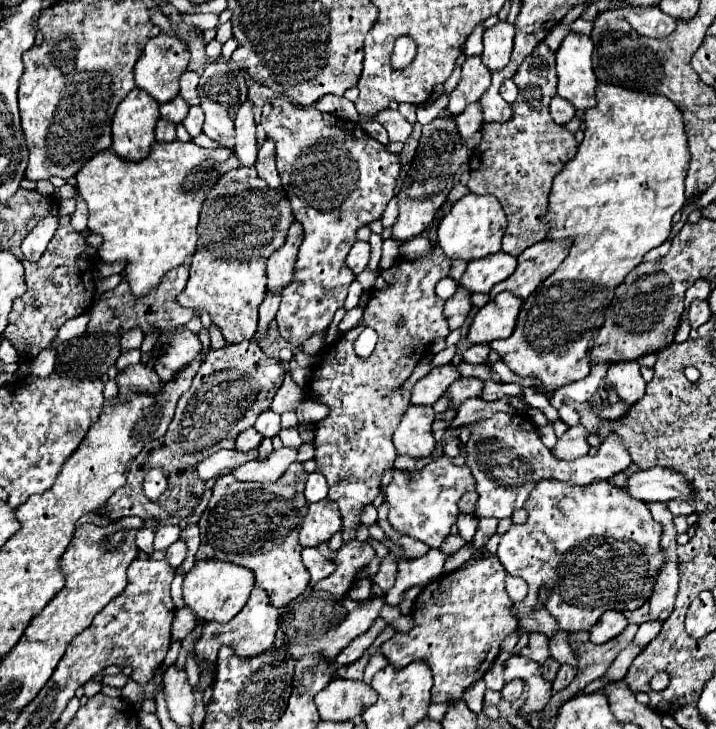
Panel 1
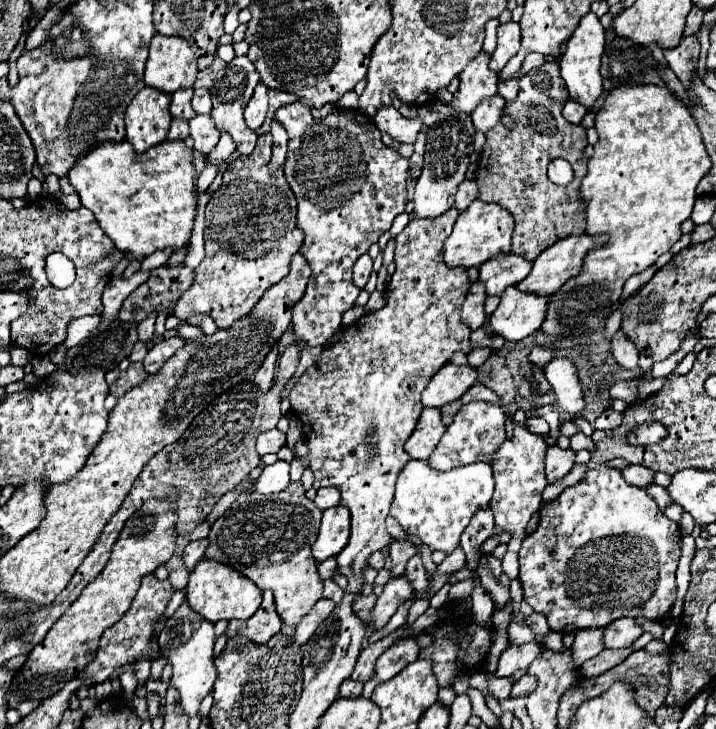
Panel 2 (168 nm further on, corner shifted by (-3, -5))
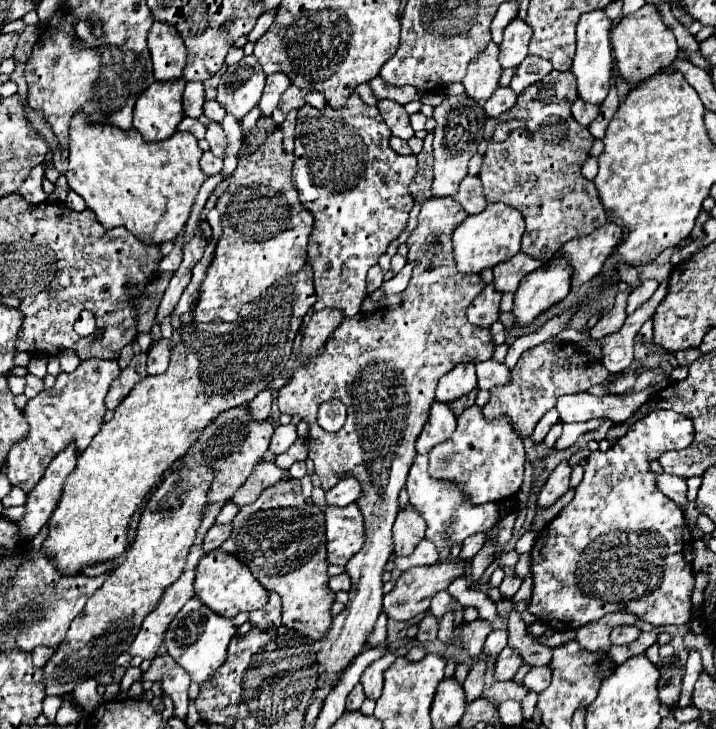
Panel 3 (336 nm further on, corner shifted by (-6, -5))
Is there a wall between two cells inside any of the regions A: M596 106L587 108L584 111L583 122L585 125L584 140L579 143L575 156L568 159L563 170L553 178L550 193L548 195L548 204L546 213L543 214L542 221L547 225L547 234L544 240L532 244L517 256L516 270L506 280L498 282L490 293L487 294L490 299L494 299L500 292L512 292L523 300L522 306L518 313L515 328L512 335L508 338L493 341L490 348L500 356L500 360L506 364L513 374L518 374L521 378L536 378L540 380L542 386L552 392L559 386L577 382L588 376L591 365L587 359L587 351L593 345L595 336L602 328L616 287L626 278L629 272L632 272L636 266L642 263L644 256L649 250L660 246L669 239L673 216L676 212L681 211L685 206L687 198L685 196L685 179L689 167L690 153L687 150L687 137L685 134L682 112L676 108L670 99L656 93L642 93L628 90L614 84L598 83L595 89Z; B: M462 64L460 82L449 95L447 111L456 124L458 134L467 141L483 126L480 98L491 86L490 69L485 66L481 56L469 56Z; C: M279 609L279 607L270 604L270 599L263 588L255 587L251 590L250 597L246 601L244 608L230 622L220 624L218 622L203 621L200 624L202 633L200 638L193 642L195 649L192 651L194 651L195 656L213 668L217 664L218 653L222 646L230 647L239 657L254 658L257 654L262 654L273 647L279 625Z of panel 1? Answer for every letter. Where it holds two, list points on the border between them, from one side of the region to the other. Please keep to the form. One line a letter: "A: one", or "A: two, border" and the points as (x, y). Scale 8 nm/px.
A: two, border (545, 239), (560, 240), (567, 238), (570, 244), (566, 255), (555, 270), (525, 300)
B: two, border (478, 103), (473, 102), (469, 104), (460, 113), (452, 117)
C: one

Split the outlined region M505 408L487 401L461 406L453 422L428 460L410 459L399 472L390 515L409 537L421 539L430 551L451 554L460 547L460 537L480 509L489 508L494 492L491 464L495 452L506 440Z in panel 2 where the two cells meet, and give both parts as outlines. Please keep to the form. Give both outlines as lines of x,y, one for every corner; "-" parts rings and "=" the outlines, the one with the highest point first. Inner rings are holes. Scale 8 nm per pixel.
481,400
464,404
429,456
429,466
436,470
450,470
477,462
493,464
495,452
506,440
505,421
507,415
502,405
=
410,459
405,468
399,472
396,480
390,515
397,519
407,536
421,539
430,551
451,554
460,547
460,537
469,526
473,515
480,509
489,508
493,492
494,477
490,463
477,462
450,470
436,470
429,466
428,460

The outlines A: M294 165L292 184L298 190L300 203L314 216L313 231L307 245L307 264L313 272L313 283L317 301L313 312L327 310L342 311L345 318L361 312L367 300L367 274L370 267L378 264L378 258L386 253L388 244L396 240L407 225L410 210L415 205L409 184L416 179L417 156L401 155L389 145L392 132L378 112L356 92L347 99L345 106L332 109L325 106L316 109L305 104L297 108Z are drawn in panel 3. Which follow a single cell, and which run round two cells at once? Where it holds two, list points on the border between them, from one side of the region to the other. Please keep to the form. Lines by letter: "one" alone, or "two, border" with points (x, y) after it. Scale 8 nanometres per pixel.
A: one

